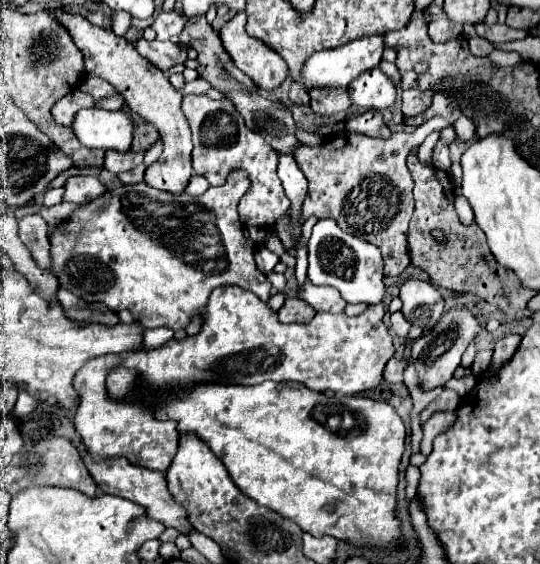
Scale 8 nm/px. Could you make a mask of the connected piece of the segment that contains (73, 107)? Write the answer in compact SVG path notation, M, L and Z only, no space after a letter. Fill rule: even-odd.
M73 90L71 94L67 94L65 98L61 98L61 100L53 106L51 114L53 114L53 118L55 118L57 124L71 126L75 114L77 114L81 108L91 108L91 106L95 106L95 100L91 98L91 94L85 94L85 92L81 92L81 90Z

